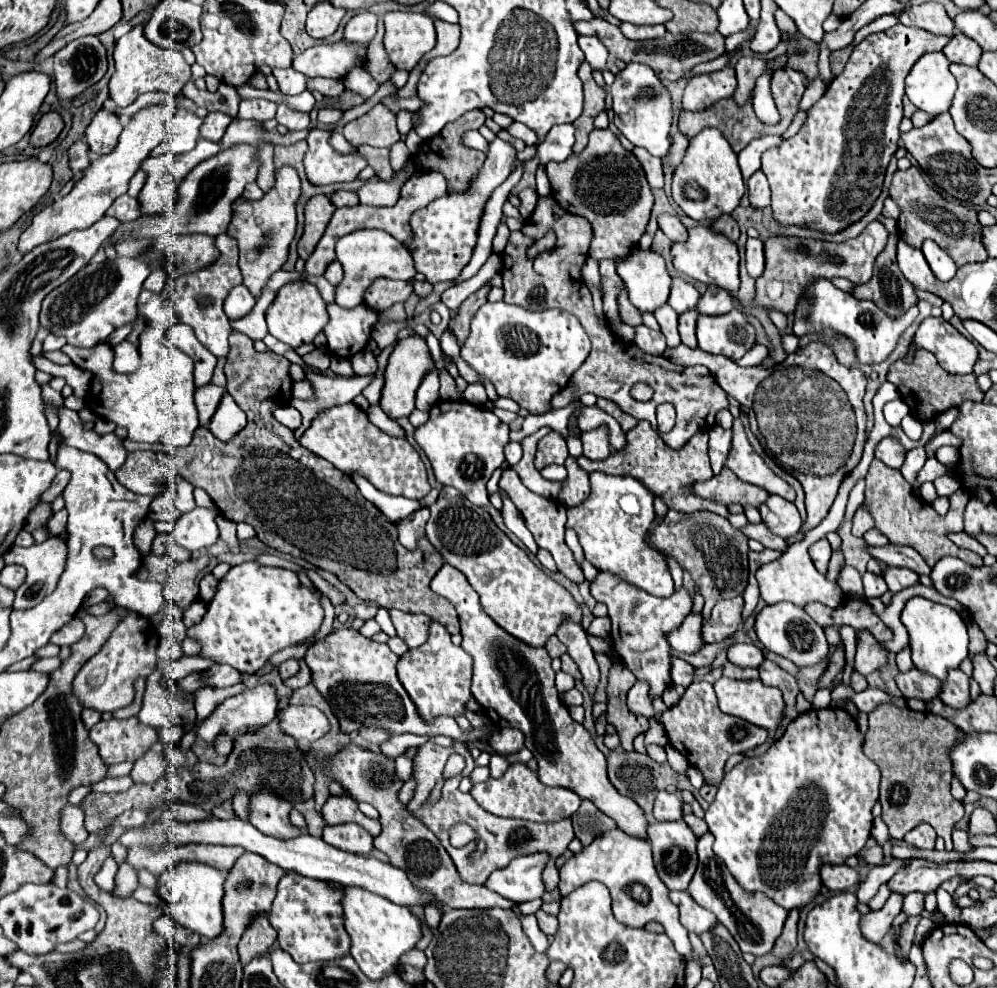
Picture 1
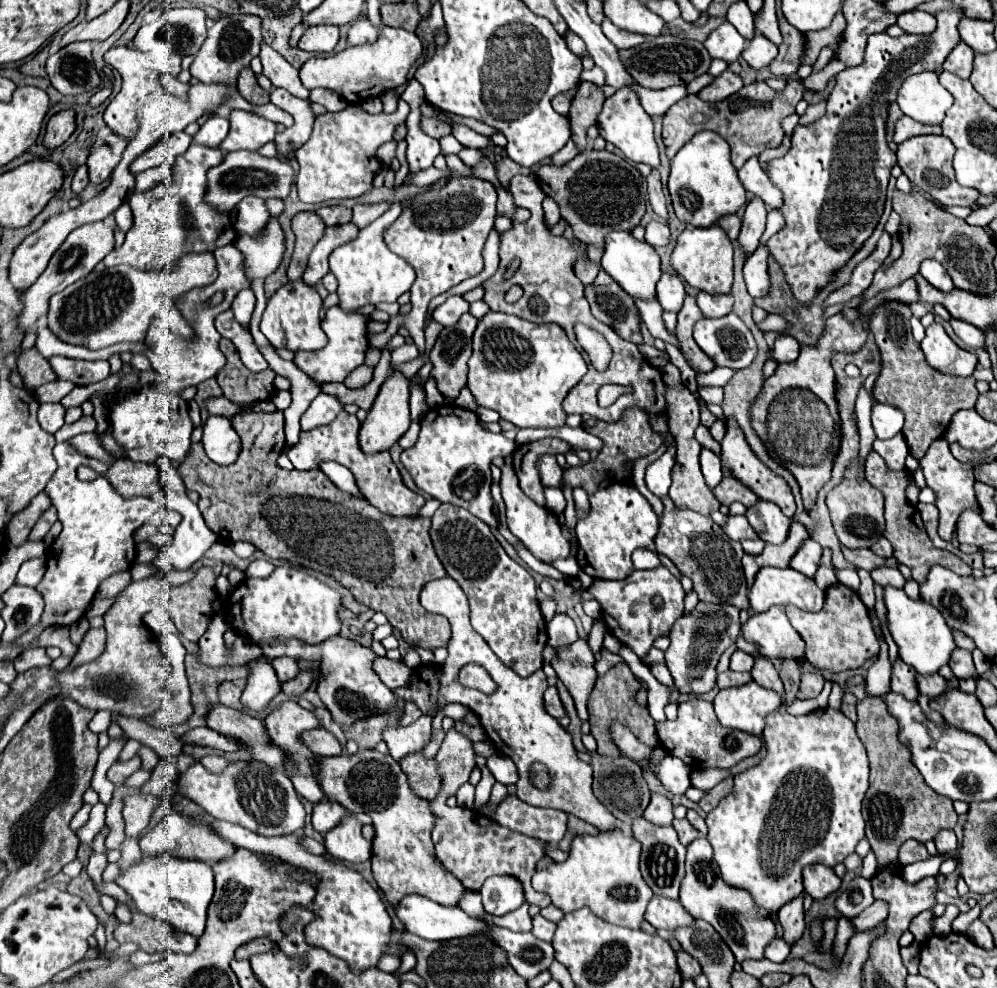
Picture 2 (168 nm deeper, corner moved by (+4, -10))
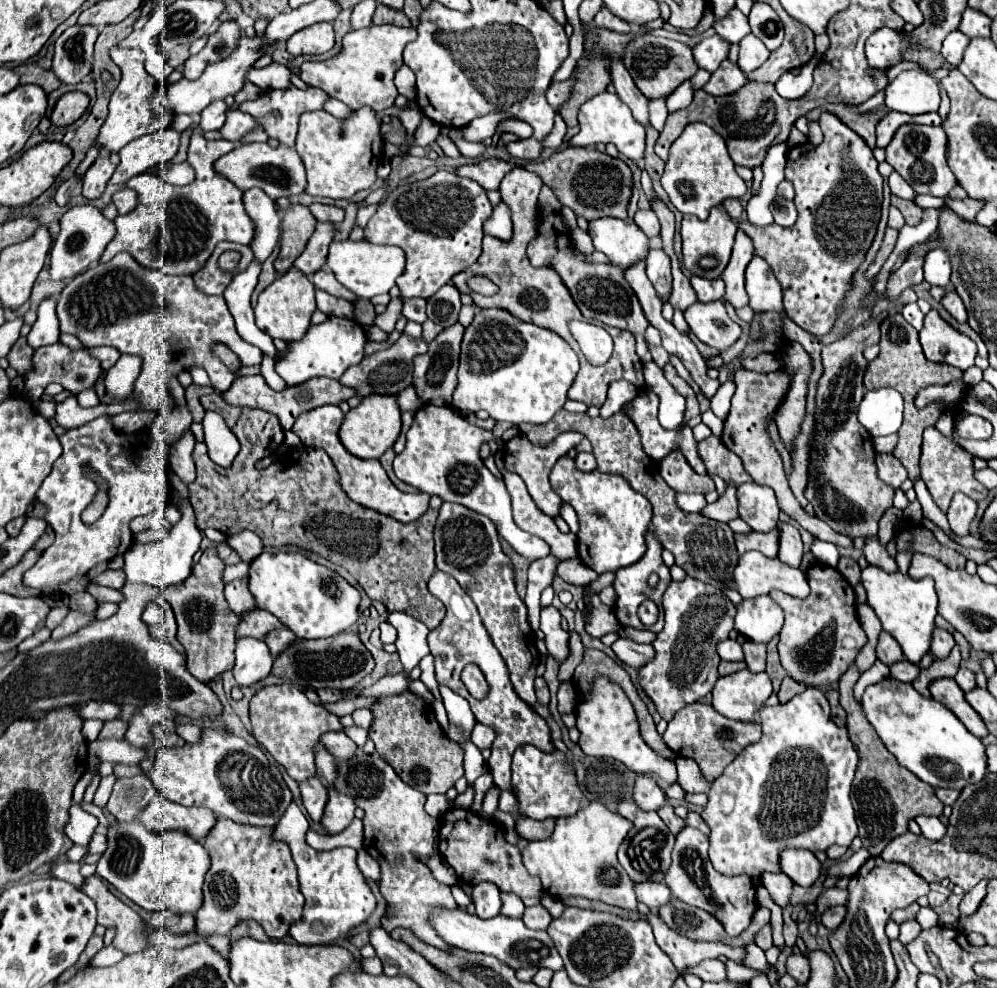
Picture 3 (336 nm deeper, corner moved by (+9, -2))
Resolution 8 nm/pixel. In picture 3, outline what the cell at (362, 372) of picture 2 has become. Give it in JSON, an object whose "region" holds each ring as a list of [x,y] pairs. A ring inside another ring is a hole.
{"region":[[[401,334],[401,338],[395,344],[391,344],[387,350],[365,356],[359,364],[347,368],[347,372],[339,378],[339,382],[343,386],[355,388],[361,396],[367,396],[367,394],[399,394],[403,388],[407,388],[411,384],[413,356],[423,354],[423,352],[427,352],[427,344],[421,338],[413,340],[413,338],[407,338],[407,336]]]}

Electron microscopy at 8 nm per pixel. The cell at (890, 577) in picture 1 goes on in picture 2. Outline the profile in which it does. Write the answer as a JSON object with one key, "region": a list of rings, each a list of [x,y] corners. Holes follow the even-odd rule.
{"region":[[[880,566],[876,570],[870,572],[874,582],[880,584],[880,586],[894,586],[894,588],[902,588],[906,584],[906,578],[900,574],[898,568],[892,568],[892,566]]]}

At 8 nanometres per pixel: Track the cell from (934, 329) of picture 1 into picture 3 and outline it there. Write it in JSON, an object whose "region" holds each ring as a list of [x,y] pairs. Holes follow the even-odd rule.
{"region":[[[931,310],[925,316],[925,326],[919,332],[919,340],[925,352],[925,358],[931,362],[943,362],[967,370],[973,366],[977,356],[977,346],[971,338],[951,328],[937,310]]]}

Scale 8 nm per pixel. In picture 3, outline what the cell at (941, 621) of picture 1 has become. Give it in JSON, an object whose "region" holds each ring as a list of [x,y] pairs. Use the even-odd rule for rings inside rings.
{"region":[[[867,566],[861,572],[861,582],[867,590],[867,604],[875,610],[877,618],[883,624],[883,630],[889,632],[899,642],[905,658],[917,664],[925,654],[929,654],[935,630],[937,594],[933,588],[933,580],[931,578],[911,580],[911,576],[905,576],[901,572],[887,574],[881,568]]]}

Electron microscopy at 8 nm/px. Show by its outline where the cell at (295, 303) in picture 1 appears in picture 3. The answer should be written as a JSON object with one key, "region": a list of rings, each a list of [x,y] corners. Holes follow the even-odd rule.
{"region":[[[291,268],[259,294],[259,300],[255,306],[255,322],[263,332],[271,334],[273,338],[291,342],[291,340],[303,338],[303,334],[311,326],[313,310],[315,310],[315,286],[303,272],[299,272],[297,268]]]}

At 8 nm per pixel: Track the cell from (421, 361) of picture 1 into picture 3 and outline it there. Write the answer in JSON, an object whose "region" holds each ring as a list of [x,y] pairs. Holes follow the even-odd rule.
{"region":[[[369,394],[361,404],[345,414],[339,430],[343,446],[359,458],[379,458],[387,448],[391,448],[401,432],[401,410],[395,394]]]}

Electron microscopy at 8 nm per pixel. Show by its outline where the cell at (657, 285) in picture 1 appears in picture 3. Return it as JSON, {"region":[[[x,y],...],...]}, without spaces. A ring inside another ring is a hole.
{"region":[[[599,218],[589,224],[587,232],[593,238],[595,250],[601,250],[609,258],[609,264],[619,266],[621,270],[627,270],[627,268],[635,266],[637,262],[647,260],[647,256],[649,256],[649,238],[641,232],[641,228],[637,224],[629,224],[619,218]]]}

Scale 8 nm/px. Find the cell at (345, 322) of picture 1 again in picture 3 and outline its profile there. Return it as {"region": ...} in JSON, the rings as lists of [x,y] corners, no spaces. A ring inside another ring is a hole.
{"region":[[[327,316],[325,322],[311,326],[301,340],[291,342],[287,346],[287,354],[275,362],[275,372],[287,382],[287,386],[297,386],[317,376],[339,380],[349,366],[355,366],[361,362],[365,342],[367,342],[367,336],[361,324],[349,318]]]}

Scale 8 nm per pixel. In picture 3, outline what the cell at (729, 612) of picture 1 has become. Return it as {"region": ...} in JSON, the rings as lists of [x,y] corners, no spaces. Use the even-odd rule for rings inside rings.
{"region":[[[689,576],[683,582],[669,584],[663,596],[663,608],[665,626],[653,642],[655,660],[639,670],[639,682],[655,702],[659,714],[665,720],[671,720],[679,708],[697,702],[713,690],[719,678],[717,666],[721,660],[717,644],[729,638],[737,608],[723,590]]]}

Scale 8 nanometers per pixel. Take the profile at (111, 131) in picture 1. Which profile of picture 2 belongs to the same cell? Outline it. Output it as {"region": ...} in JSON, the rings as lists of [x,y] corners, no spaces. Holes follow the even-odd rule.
{"region":[[[110,146],[94,148],[94,152],[90,152],[88,162],[86,162],[88,172],[90,172],[90,182],[96,184],[96,186],[102,184],[102,182],[106,182],[118,162],[120,162],[120,156],[112,154]]]}

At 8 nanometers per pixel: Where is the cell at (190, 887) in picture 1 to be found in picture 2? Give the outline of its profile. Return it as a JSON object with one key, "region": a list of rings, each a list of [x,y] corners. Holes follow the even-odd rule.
{"region":[[[172,854],[144,856],[130,866],[120,866],[120,876],[114,882],[124,888],[136,908],[152,918],[170,922],[176,930],[192,936],[202,936],[206,926],[206,910],[214,894],[214,874],[206,862],[176,858]]]}

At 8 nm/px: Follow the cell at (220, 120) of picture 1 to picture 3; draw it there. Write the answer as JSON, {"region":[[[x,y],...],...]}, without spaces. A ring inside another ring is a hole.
{"region":[[[219,100],[219,102],[211,102],[211,104],[201,112],[199,130],[201,130],[201,132],[219,130],[221,124],[225,122],[225,110],[227,110],[227,104],[225,104],[223,100]]]}

